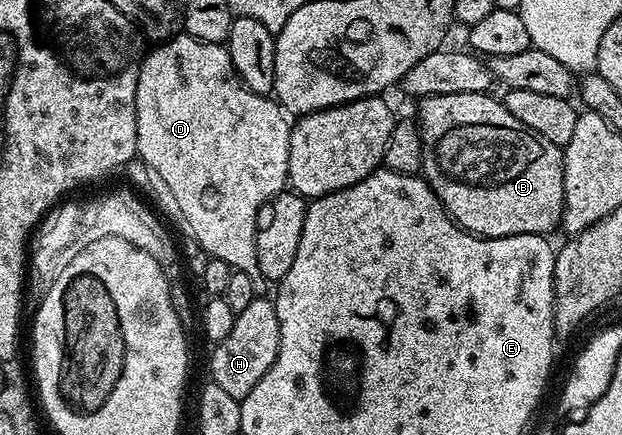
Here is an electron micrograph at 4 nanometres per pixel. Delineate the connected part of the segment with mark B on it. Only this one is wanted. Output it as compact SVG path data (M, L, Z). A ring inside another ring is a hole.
M446 93L445 95L426 95L419 100L420 140L422 141L422 177L434 189L434 193L440 198L440 204L448 211L448 215L464 231L471 235L482 235L485 239L497 239L498 237L510 237L511 235L543 235L551 236L555 227L561 226L560 218L564 212L564 153L561 147L554 145L554 141L546 141L534 129L526 129L510 109L506 109L499 98L491 99L488 93Z

